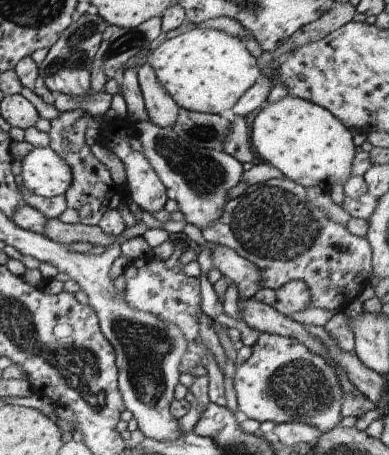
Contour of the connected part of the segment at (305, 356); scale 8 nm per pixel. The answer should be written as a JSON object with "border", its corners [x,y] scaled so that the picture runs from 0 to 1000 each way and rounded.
{"border":[[[671,732],[648,760],[645,782],[625,800],[604,791],[604,769],[584,774],[581,782],[604,800],[602,853],[612,899],[625,914],[668,930],[771,927],[833,952],[882,923],[877,890],[884,859],[877,857],[859,804],[828,782],[805,778],[769,747]]]}

